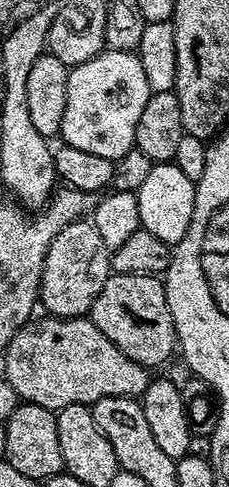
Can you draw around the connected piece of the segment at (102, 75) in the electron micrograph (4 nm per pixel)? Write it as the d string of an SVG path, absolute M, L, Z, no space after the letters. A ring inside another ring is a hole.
M106 49L97 53L88 59L88 63L80 63L70 69L61 140L76 147L76 151L104 155L104 159L117 162L119 157L135 148L136 123L140 123L144 103L148 103L150 94L148 79L144 76L144 67L140 67L137 52Z

